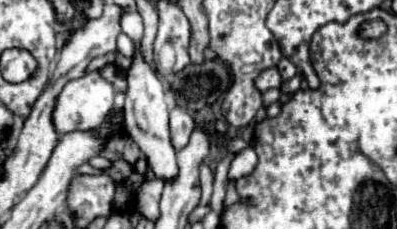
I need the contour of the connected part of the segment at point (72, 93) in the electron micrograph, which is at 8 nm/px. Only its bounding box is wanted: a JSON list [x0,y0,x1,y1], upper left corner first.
[53,72,115,134]

